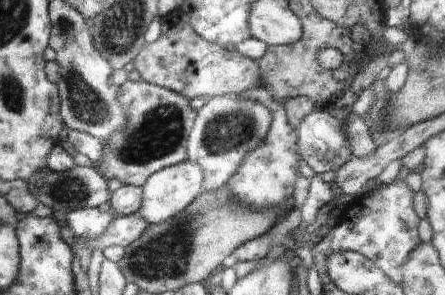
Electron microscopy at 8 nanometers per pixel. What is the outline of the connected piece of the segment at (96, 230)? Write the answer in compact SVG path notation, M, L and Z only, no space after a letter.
M84 207L65 216L67 226L76 237L95 237L116 218L114 213L102 212L98 207Z

